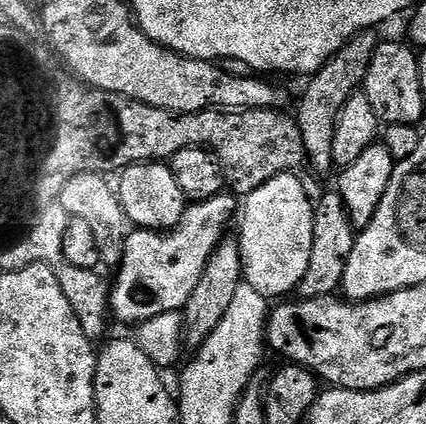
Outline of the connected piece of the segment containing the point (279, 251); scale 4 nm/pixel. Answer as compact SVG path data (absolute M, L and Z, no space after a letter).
M287 172L272 177L255 192L246 195L241 208L241 232L237 239L241 248L241 268L244 283L270 300L279 300L294 293L309 266L313 246L314 203L306 194L304 181L297 174Z

